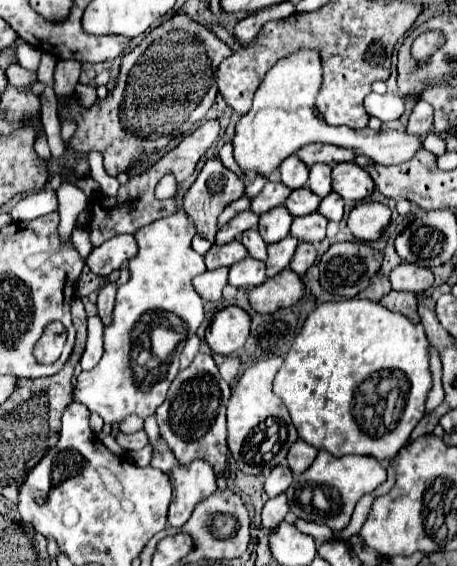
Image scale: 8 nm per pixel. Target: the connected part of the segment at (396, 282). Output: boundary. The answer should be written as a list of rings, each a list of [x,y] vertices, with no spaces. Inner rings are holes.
[[[399,264],[391,272],[393,290],[409,290],[415,294],[423,294],[433,286],[433,272],[429,268],[421,268],[417,264]]]

